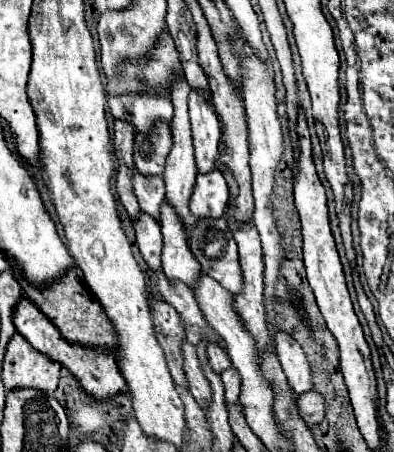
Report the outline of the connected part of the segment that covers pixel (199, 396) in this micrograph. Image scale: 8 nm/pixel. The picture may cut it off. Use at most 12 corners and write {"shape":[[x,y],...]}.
{"shape":[[182,343],[188,389],[200,407],[210,405],[206,381],[196,347]]}

